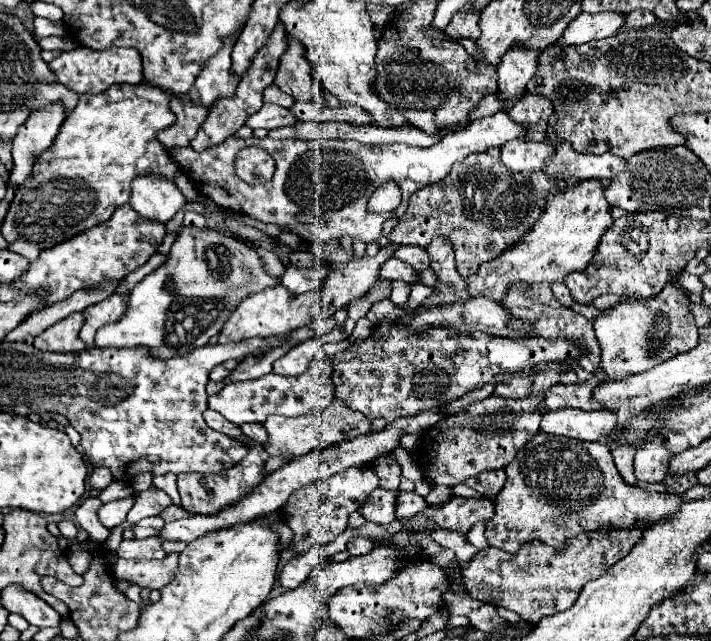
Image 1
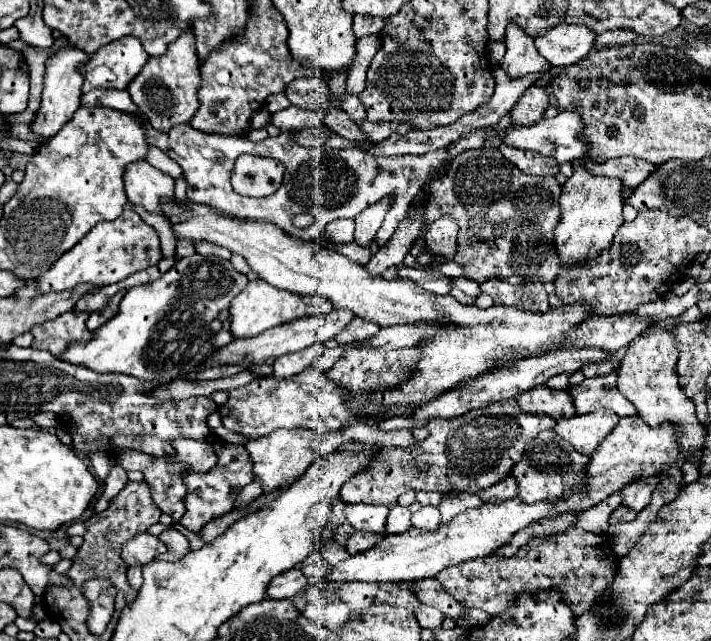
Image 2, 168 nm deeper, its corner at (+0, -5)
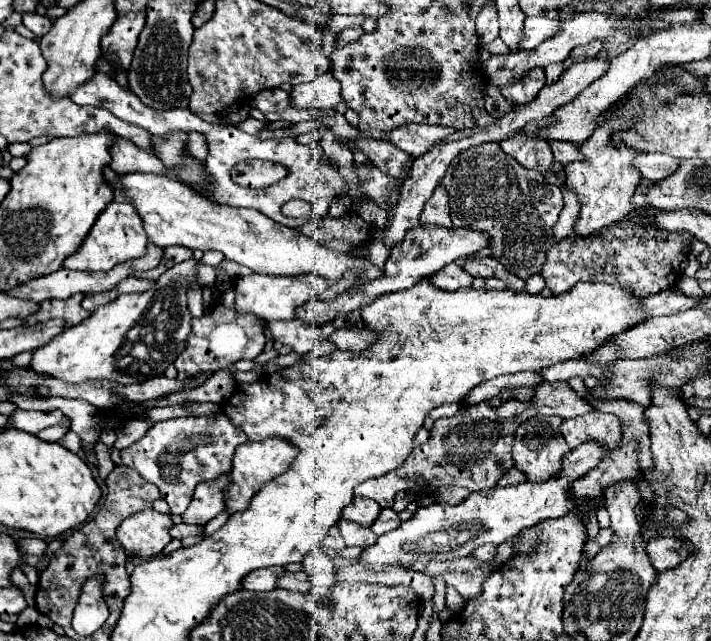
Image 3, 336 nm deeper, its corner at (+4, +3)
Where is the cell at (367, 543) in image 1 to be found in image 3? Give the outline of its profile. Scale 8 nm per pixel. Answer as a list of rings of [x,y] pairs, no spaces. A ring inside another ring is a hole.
[[[340,521],[338,523],[340,527],[340,535],[344,537],[346,545],[356,545],[356,547],[368,547],[368,545],[374,545],[376,543],[376,535],[372,533],[370,527],[364,527],[364,525],[356,525],[356,523],[350,523],[350,521]]]

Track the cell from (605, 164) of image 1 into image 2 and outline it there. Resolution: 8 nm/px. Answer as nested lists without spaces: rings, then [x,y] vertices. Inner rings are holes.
[[[618,157],[606,163],[588,163],[588,169],[592,169],[592,173],[620,177],[626,189],[634,191],[644,179],[648,179],[648,175],[656,169],[656,165],[644,159],[636,159],[636,157]]]

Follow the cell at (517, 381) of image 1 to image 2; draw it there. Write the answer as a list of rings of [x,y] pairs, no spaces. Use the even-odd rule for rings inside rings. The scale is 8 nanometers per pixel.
[[[538,385],[536,389],[524,391],[518,397],[518,405],[522,411],[542,413],[542,415],[554,417],[556,421],[576,415],[574,401],[572,401],[570,393],[568,391],[554,391],[554,389],[548,389],[546,385]]]

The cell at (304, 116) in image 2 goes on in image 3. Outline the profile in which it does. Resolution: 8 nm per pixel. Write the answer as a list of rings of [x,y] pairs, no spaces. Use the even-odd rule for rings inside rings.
[[[320,75],[310,83],[296,85],[290,91],[290,103],[296,109],[332,109],[340,103],[340,81]]]

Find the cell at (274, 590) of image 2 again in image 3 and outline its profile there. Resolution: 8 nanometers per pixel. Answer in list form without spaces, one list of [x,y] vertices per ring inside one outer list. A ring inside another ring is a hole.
[[[266,567],[266,569],[256,569],[254,573],[248,573],[244,577],[244,589],[250,591],[272,591],[276,589],[278,577],[286,573],[284,567]]]

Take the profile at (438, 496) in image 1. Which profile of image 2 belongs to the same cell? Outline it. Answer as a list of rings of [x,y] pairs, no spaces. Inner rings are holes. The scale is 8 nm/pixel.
[[[422,507],[420,511],[416,511],[412,515],[412,527],[434,529],[436,525],[440,525],[440,511],[438,511],[438,507]]]

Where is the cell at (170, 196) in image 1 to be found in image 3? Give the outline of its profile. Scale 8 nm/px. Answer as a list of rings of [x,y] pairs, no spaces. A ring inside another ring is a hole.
[[[118,137],[116,143],[112,145],[112,161],[110,167],[118,175],[128,175],[128,173],[164,173],[164,165],[158,157],[138,149],[132,141]]]

